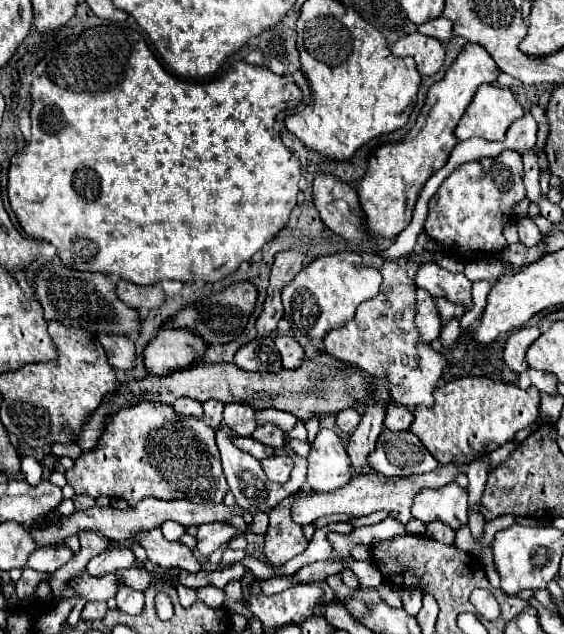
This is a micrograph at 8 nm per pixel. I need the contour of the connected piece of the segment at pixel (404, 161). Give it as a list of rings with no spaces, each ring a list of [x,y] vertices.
[[[467,43],[445,73],[445,77],[429,89],[427,103],[433,105],[431,113],[427,115],[427,123],[417,133],[417,137],[405,139],[401,143],[383,145],[369,157],[369,169],[359,181],[357,189],[359,203],[363,203],[363,211],[367,215],[365,225],[371,227],[375,235],[383,239],[395,239],[411,223],[413,209],[423,185],[435,171],[439,171],[447,163],[449,153],[459,143],[459,139],[455,137],[455,127],[463,117],[467,105],[471,103],[477,87],[497,81],[497,75],[499,67],[495,65],[487,49],[483,49],[479,43]]]

